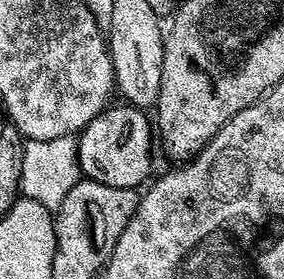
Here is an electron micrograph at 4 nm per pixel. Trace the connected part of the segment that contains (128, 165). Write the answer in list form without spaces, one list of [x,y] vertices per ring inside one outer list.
[[[108,105],[104,107],[101,113],[97,113],[97,117],[93,117],[93,121],[89,121],[89,125],[85,125],[78,132],[79,167],[86,178],[97,181],[101,185],[138,188],[139,183],[144,182],[143,184],[146,184],[148,182],[147,174],[151,171],[153,123],[152,120],[151,123],[147,120],[148,112],[146,110],[130,105],[115,106]]]

